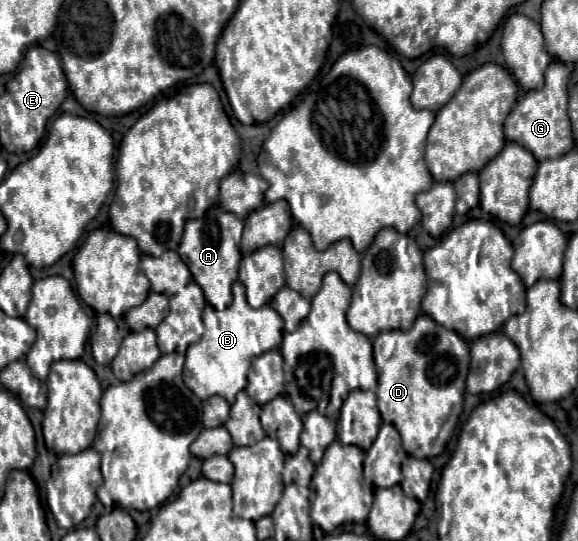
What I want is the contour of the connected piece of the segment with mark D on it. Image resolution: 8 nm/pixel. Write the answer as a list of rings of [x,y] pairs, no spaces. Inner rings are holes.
[[[420,315],[408,331],[384,331],[374,341],[374,361],[378,365],[378,409],[384,423],[398,429],[404,451],[418,459],[430,459],[444,451],[464,405],[464,377],[468,375],[468,345],[456,333],[438,325],[430,315]]]

